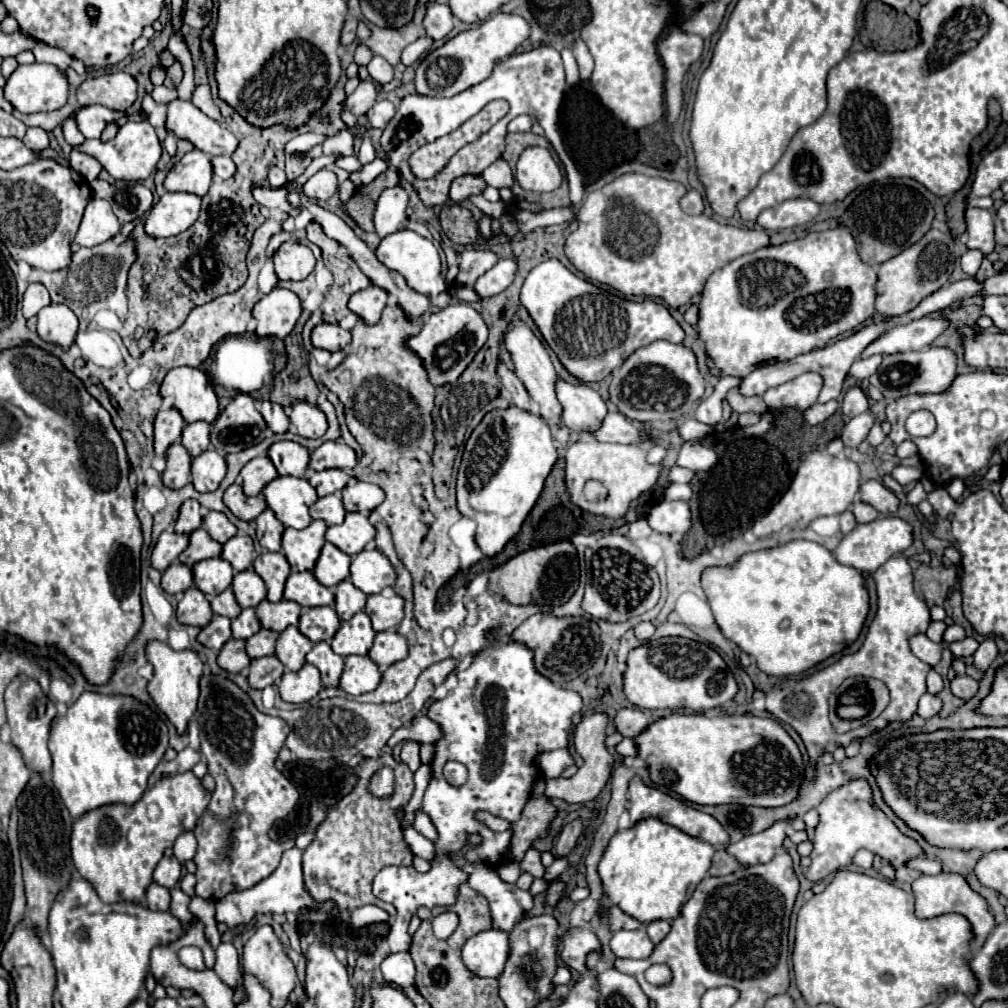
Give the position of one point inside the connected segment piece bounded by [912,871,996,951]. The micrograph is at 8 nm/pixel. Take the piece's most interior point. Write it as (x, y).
(946, 893)

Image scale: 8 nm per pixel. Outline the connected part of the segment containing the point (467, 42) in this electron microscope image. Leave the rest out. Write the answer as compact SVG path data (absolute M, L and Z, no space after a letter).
M496 13L488 17L478 27L458 33L428 57L424 57L424 61L416 69L416 93L428 97L454 97L456 93L470 89L472 85L490 77L494 65L502 59L508 59L516 51L516 47L520 47L522 41L528 39L528 35L528 23L518 15Z

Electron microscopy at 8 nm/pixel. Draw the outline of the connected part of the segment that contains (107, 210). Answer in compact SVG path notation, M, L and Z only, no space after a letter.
M92 199L84 211L84 219L74 237L80 247L94 247L112 239L120 231L120 223L112 213L112 207L104 199Z

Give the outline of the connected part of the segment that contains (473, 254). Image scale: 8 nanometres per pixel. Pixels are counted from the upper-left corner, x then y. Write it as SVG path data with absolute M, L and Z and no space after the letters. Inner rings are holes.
M482 249L462 251L460 263L458 263L460 271L458 271L456 281L466 287L472 287L480 275L484 275L488 269L496 265L496 261L498 261L496 253L490 253L490 251L482 251Z

